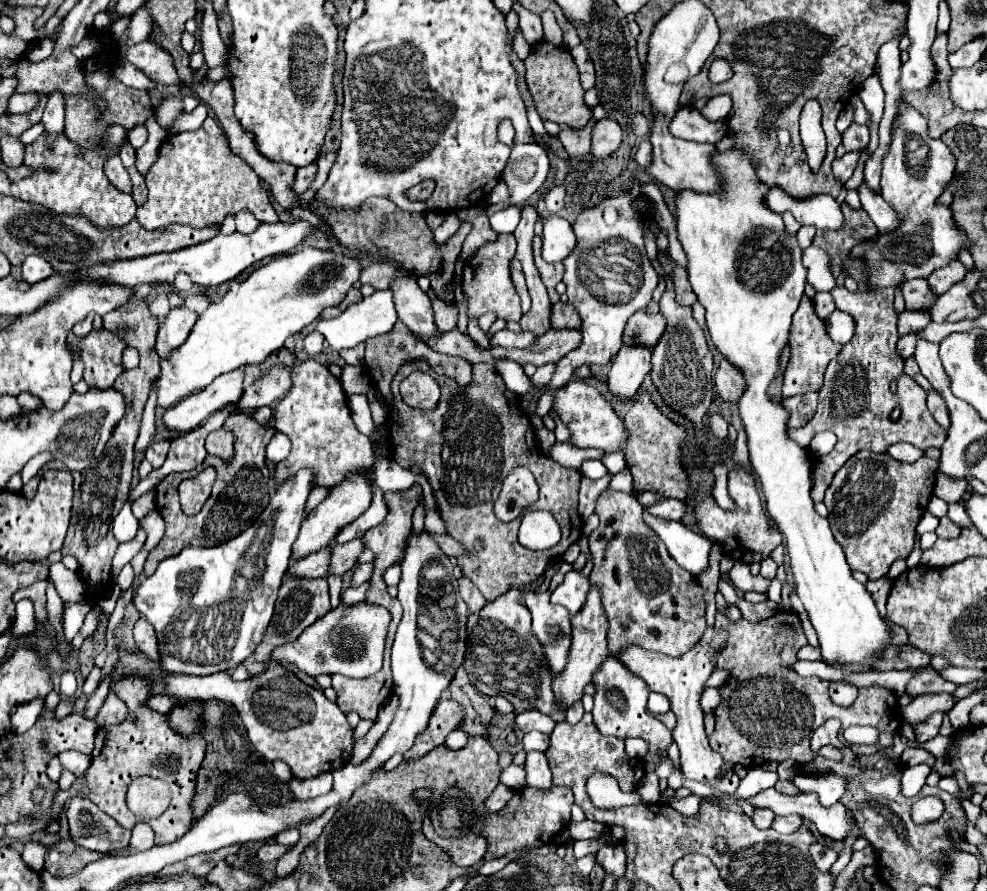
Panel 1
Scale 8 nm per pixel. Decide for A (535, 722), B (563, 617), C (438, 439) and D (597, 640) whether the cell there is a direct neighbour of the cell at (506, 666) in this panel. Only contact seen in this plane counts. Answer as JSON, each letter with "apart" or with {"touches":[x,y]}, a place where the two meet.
{"A":{"touches":[539,711]},"B":{"touches":[544,655]},"C":{"touches":[506,591]},"D":{"touches":[554,696]}}

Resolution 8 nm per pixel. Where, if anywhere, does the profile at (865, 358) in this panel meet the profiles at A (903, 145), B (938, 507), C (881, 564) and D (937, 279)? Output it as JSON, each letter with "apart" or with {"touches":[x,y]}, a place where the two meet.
{"A":{"touches":[882,287]},"B":"apart","C":{"touches":[845,462]},"D":"apart"}

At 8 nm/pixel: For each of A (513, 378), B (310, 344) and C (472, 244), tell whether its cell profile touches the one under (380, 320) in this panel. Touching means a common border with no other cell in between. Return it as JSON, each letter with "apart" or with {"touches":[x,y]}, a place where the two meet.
{"A":"apart","B":{"touches":[322,334]},"C":"apart"}

